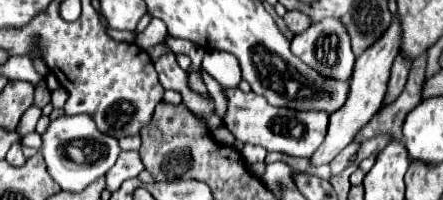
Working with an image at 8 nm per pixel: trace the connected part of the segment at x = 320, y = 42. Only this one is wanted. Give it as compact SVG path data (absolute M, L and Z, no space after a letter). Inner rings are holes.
M323 19L317 25L303 31L301 35L293 37L291 51L299 59L303 59L303 63L307 63L309 67L315 67L315 71L319 71L321 75L327 75L329 79L351 79L351 71L353 71L353 65L355 65L355 55L351 51L349 35L337 19Z

